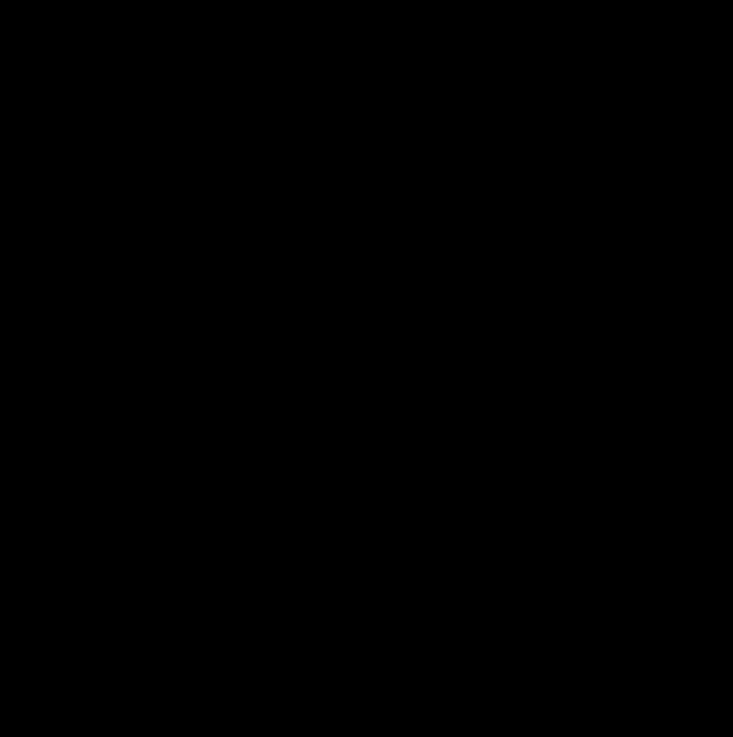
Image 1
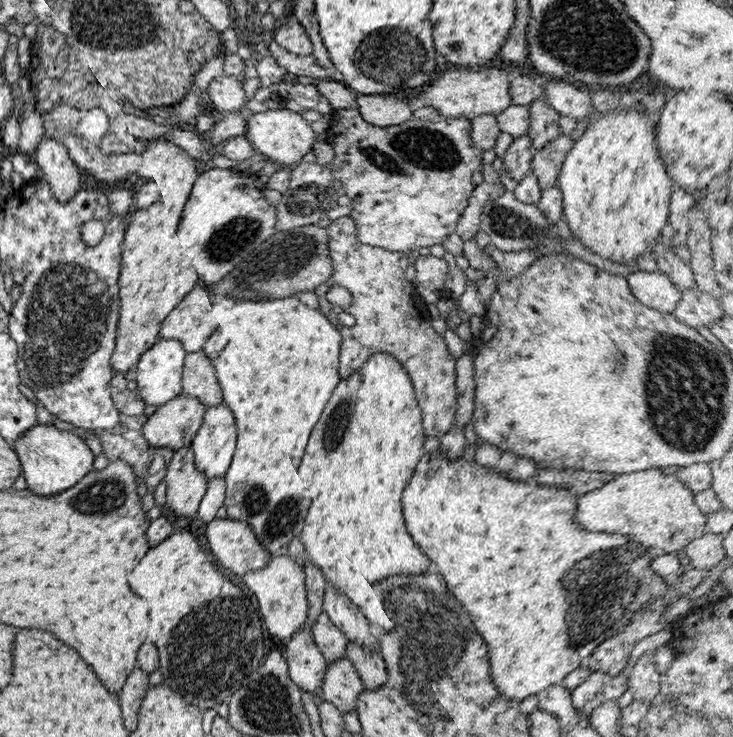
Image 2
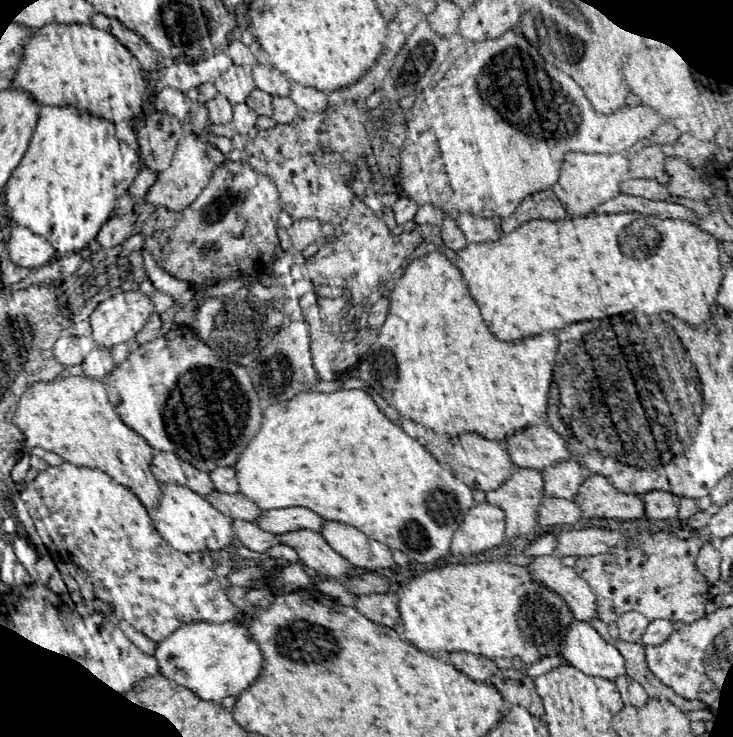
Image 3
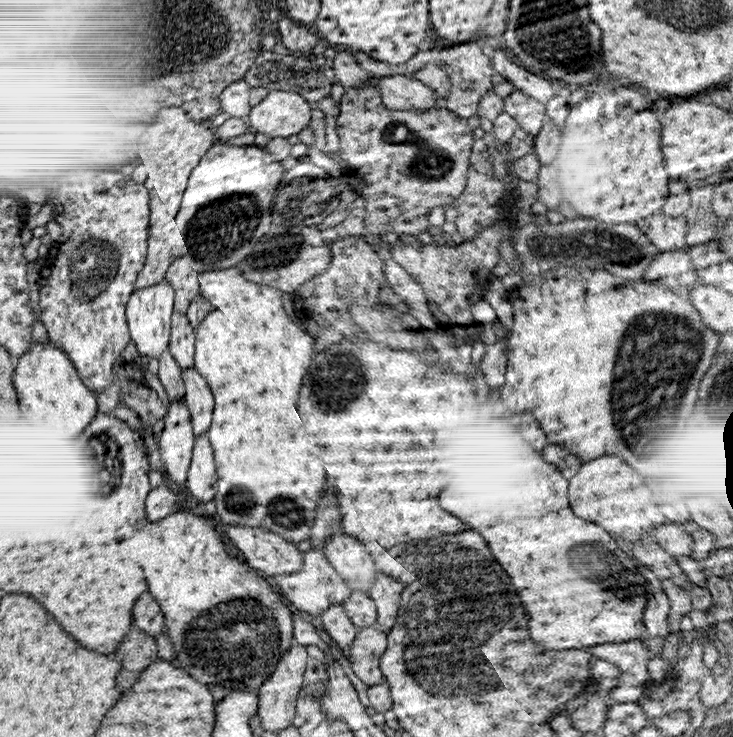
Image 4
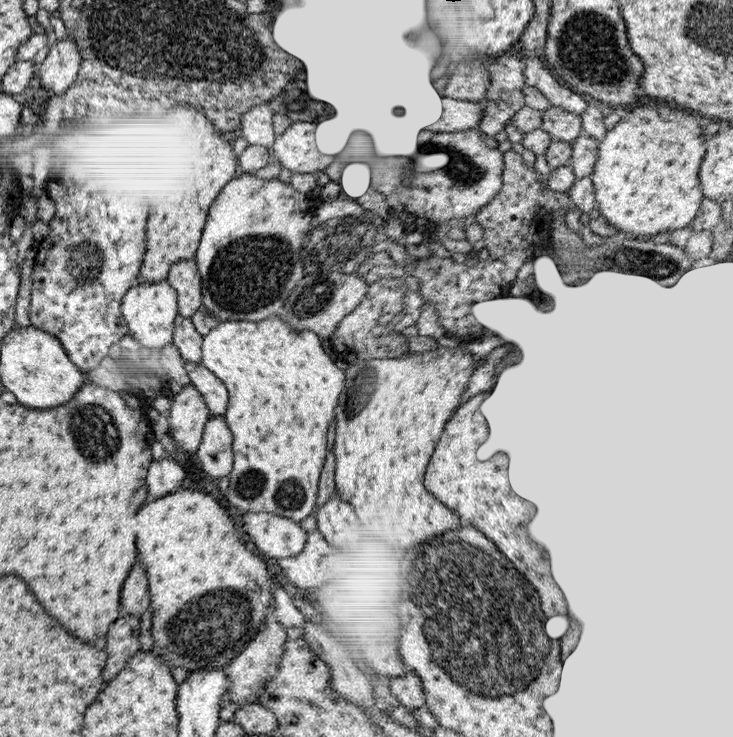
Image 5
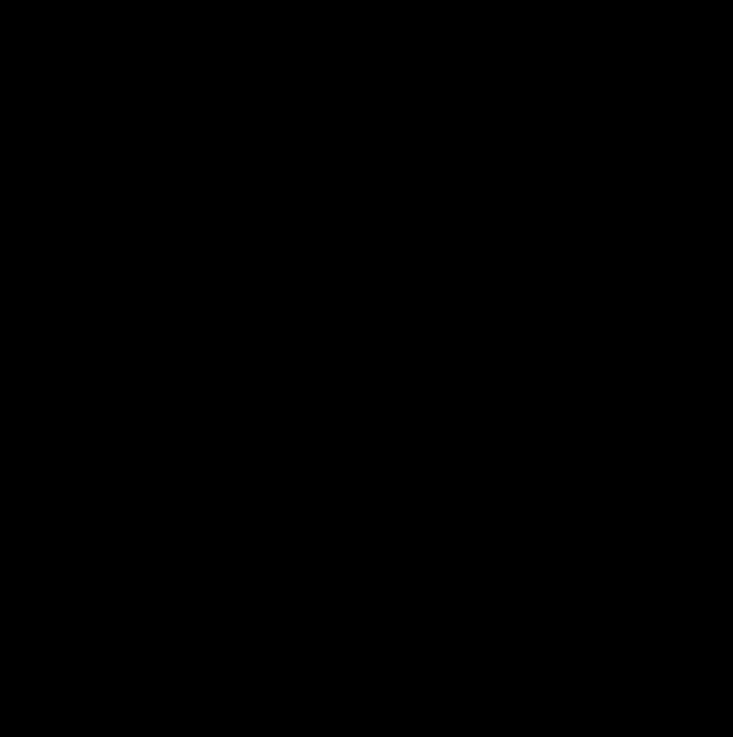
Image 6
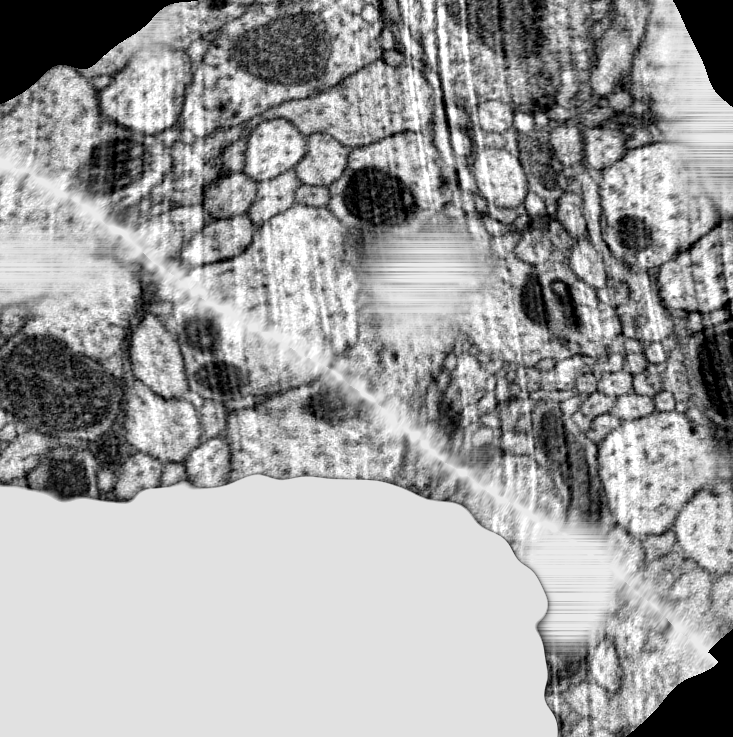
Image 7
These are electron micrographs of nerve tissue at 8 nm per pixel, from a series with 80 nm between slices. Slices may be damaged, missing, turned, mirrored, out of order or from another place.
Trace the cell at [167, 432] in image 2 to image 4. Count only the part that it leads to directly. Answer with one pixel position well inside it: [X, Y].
[167, 370]

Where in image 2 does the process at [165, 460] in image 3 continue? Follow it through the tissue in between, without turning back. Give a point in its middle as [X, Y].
[195, 318]

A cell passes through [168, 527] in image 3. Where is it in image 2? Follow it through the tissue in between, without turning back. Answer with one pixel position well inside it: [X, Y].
[159, 367]

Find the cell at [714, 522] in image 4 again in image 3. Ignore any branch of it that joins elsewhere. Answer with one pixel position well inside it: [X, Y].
[496, 129]

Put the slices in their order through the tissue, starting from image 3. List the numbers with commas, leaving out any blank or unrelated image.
3, 5, 4, 7, 2

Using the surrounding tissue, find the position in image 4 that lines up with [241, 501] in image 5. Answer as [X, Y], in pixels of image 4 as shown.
[233, 515]

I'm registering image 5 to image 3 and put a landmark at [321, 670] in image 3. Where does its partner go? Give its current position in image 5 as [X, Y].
[77, 448]

